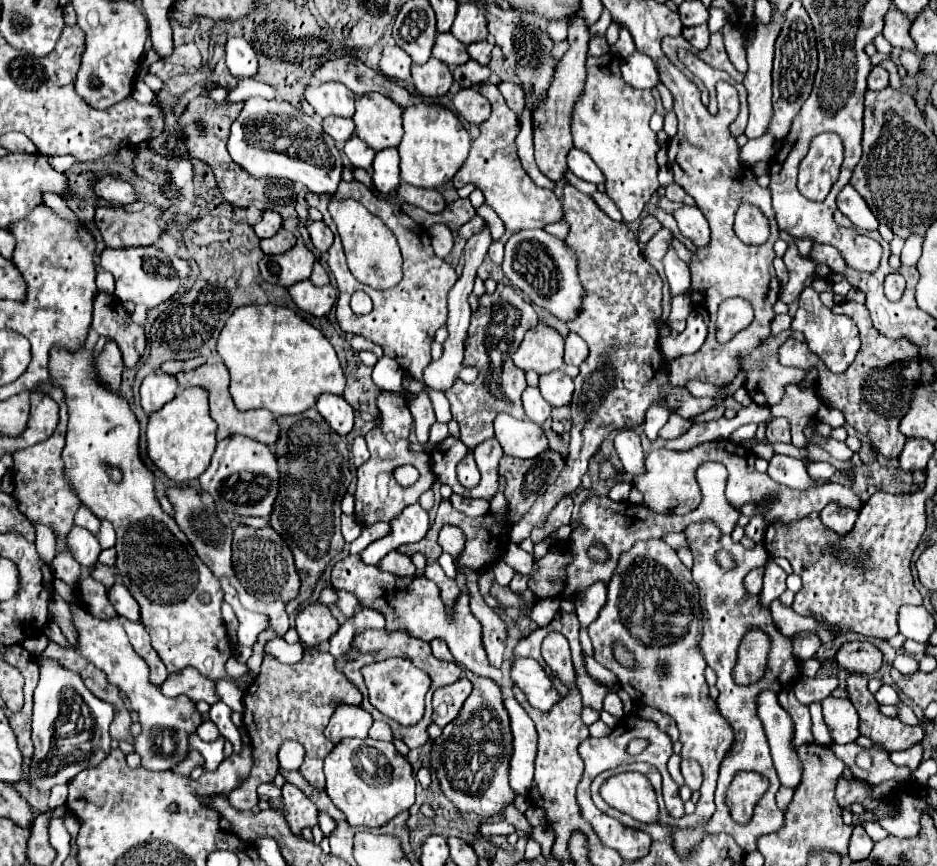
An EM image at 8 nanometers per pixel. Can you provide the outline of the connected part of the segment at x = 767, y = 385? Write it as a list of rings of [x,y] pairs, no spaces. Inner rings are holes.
[[[791,328],[777,334],[777,336],[769,336],[767,340],[763,340],[759,346],[757,346],[757,352],[741,358],[742,363],[740,365],[740,370],[745,370],[747,378],[745,378],[745,388],[749,390],[749,394],[753,402],[757,404],[763,404],[763,406],[774,406],[779,404],[783,400],[783,392],[785,392],[785,386],[789,384],[799,384],[807,372],[801,370],[801,368],[789,368],[789,366],[783,366],[779,364],[779,346],[791,336]]]

